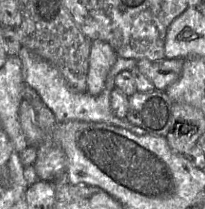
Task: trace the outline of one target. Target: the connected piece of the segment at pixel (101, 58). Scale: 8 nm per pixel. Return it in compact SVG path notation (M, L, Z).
M92 41L87 73L87 92L90 95L97 96L102 93L107 75L117 58L118 55L107 42Z

